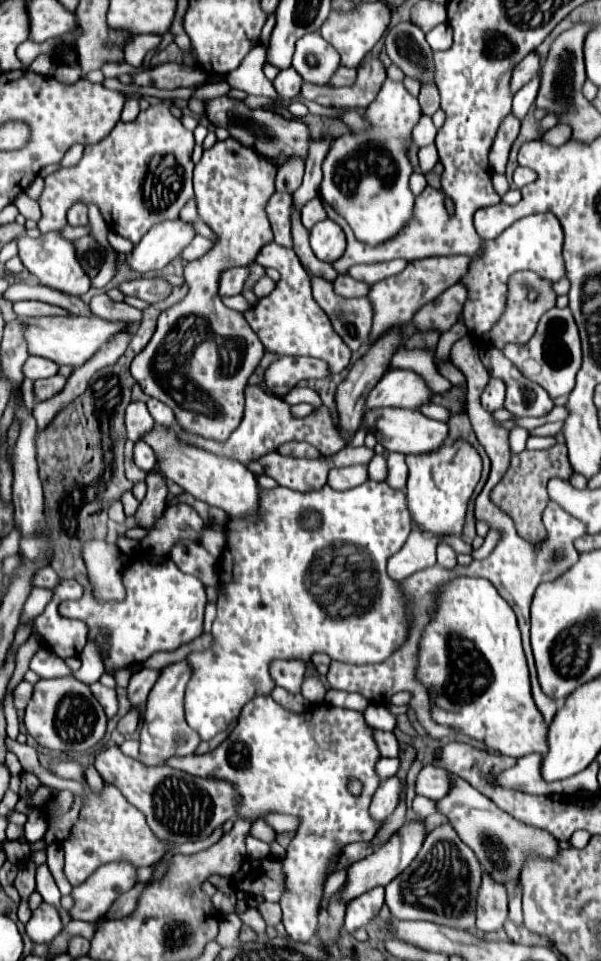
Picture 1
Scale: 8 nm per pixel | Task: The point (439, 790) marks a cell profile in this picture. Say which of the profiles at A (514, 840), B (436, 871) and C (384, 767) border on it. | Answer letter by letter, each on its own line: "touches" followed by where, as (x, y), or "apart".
A: touches (448, 787)
B: apart
C: apart

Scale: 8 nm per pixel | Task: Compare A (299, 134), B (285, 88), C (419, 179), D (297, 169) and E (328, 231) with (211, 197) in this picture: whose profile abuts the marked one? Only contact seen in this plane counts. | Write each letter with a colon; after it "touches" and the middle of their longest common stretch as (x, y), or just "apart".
A: touches (254, 151)
B: apart
C: apart
D: touches (275, 178)
E: apart

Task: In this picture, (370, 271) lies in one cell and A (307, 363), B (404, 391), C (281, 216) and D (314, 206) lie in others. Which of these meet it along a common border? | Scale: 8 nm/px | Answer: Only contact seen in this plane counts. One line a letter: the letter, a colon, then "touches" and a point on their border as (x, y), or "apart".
A: apart
B: apart
C: apart
D: apart

